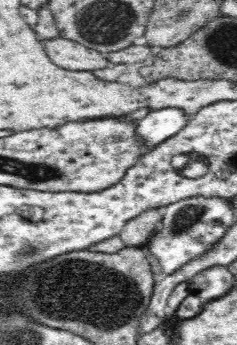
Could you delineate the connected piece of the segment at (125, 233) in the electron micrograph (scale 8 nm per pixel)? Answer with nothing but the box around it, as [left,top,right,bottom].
[119,209,163,246]

